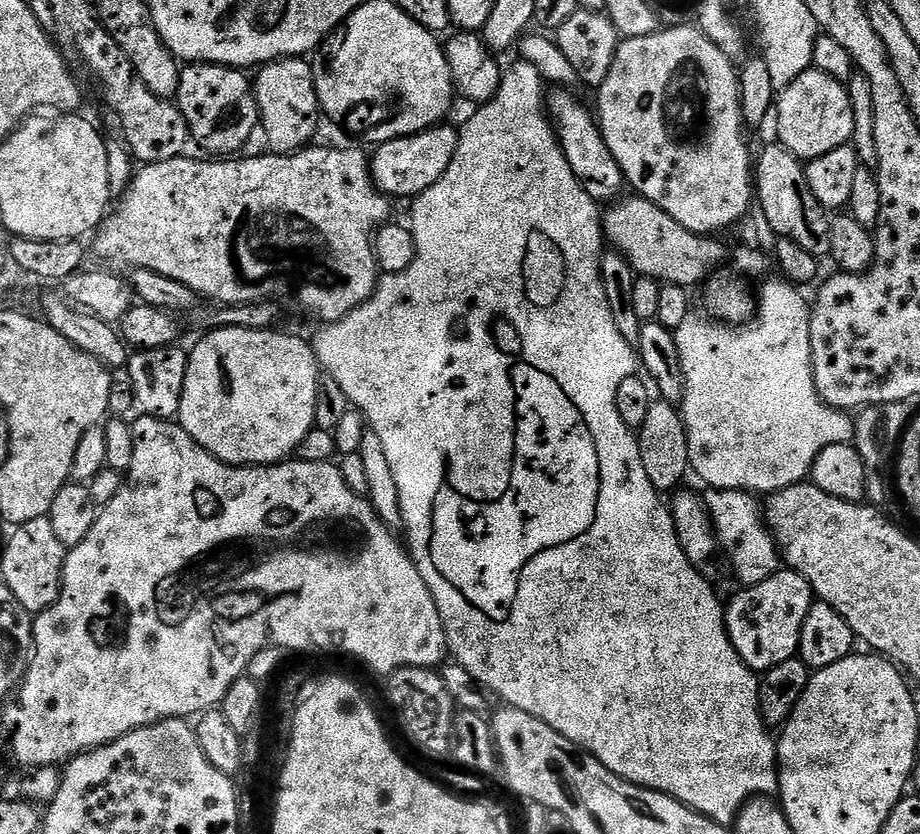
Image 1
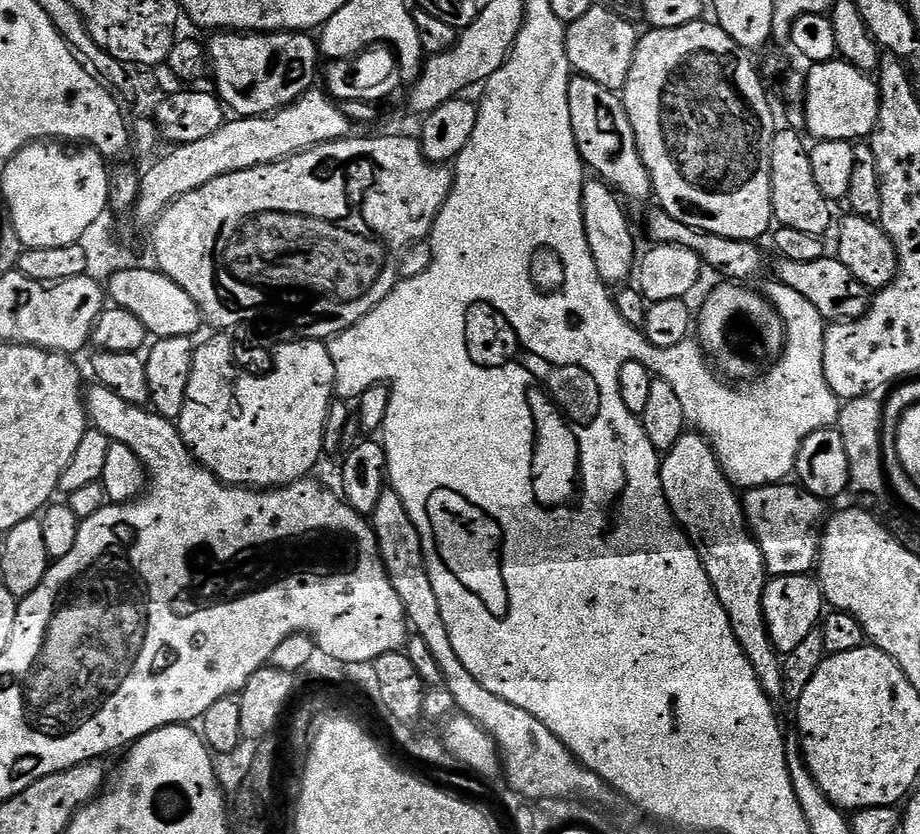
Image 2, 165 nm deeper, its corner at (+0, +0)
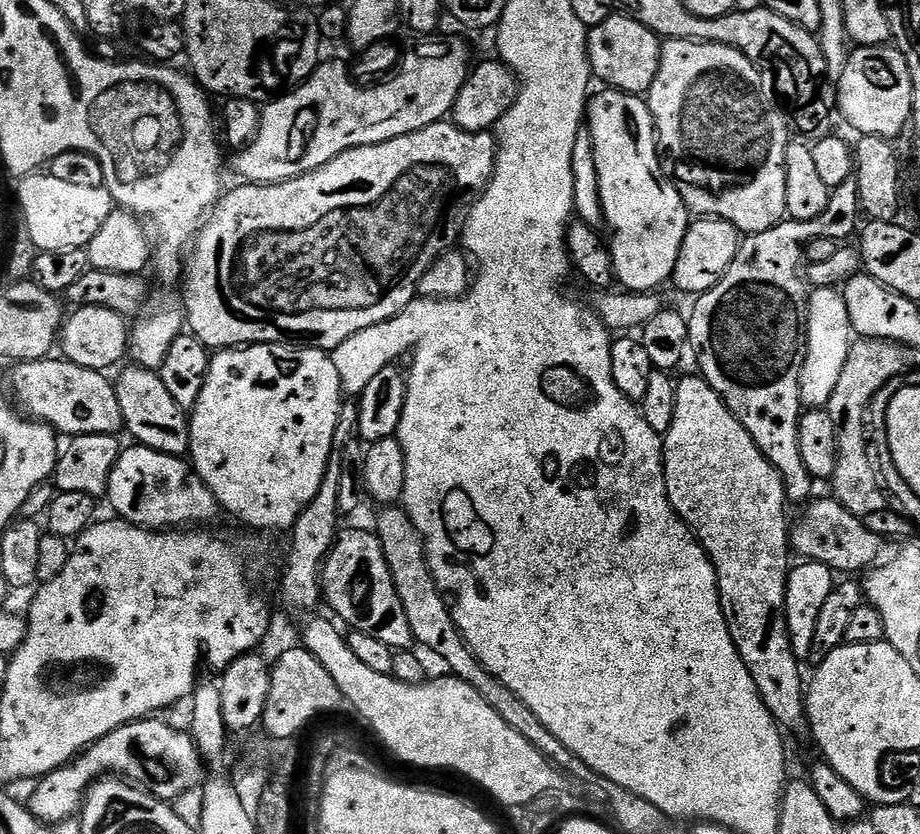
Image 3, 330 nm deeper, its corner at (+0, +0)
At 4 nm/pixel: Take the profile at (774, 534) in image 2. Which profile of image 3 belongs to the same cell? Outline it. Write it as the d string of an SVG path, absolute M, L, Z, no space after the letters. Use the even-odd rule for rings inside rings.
M835 498L827 499L813 499L797 520L795 517L790 528L791 551L795 555L797 552L805 561L824 564L836 574L856 574L852 572L863 573L871 569L881 559L880 551L886 544L885 537L871 533L861 517L850 514L850 510L846 510Z

